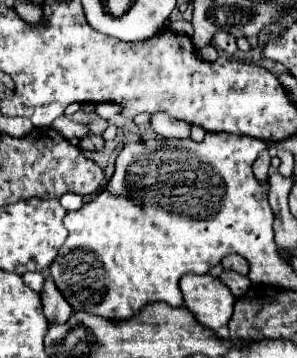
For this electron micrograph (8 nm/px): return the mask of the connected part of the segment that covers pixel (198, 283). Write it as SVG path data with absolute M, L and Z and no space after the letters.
M185 274L179 286L185 308L201 326L217 332L229 322L235 296L219 278L211 274Z

